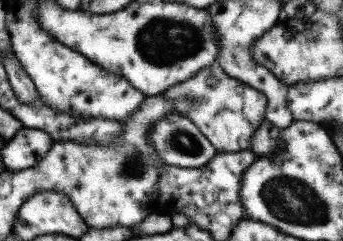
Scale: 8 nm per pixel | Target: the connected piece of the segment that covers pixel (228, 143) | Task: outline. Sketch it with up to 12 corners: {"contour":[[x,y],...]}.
{"contour":[[218,62],[162,92],[221,152],[252,148],[266,95]]}

